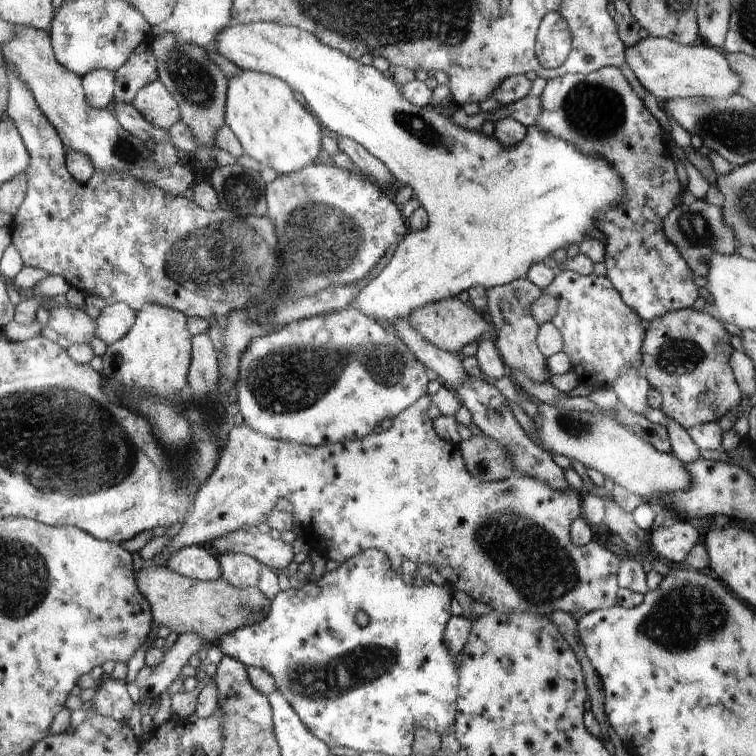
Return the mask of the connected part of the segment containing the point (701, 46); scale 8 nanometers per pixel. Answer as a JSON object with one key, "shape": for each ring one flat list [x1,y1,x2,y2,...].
{"shape":[[649,35,635,46,626,48,626,63,640,84,660,102,674,98,699,97,726,99,741,86,741,78,730,69,725,52,703,41,681,45,672,40]]}

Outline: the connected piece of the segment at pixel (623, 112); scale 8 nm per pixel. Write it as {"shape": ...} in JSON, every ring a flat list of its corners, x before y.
{"shape":[[602,67,586,75,565,73,562,77,552,78,545,85,540,98,541,114,536,125,542,131,574,145,588,159,608,160,608,164,618,172,624,183,625,197,617,205,603,209,595,218,594,227,606,236,605,277,621,294,624,302,641,316,642,321,650,323,665,317,670,311,692,308,699,294,693,282,694,274,684,262,685,258,678,254,677,248,665,236,665,230,662,230,662,218,666,218,676,204,681,204,680,198,683,195,674,162,670,158,671,153,662,142,662,128,656,118,646,110,644,102,634,94,634,90,617,67]]}

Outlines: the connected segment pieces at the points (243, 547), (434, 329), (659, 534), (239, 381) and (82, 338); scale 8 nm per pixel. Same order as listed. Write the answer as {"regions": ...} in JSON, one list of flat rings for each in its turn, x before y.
{"regions":[[[235,530,211,542,215,555,244,553,258,559,263,566,273,570,285,569,292,562,293,546,282,539,272,538,270,533,253,535,248,531]],[[449,297,421,309,414,310,409,315,410,325,431,344,450,353,460,353,469,343,479,341,482,332,488,328,484,318,472,308,472,305,460,302,458,297]],[[675,519,652,530,649,540,655,556,679,567,698,543,698,532,690,524,682,524,682,520]],[[349,305,346,309,331,311,329,314,316,316,304,321,292,322,287,326,280,327,262,334,262,336,254,337,249,342,241,354,240,364,238,365,238,374,235,382,237,392,235,403,238,404,238,410,242,414,243,422,252,430,257,431,263,436,270,439,290,440,290,442,298,442,298,444,308,444,308,446,324,446,328,442,344,442,344,440,358,440,368,436,378,422,382,422,384,418,394,419,398,414,401,414,406,408,409,408,426,394,426,384,430,382,426,376,426,368,421,362,416,360,416,356,405,343,402,342,394,332,386,332,377,320,364,315,356,307]],[[58,304,51,310,51,315,49,326,71,342,89,343,95,336,97,322,84,309,72,304]]]}

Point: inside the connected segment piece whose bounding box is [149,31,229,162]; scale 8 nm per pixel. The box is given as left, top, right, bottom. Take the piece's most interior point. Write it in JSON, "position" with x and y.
{"position":[199,85]}

